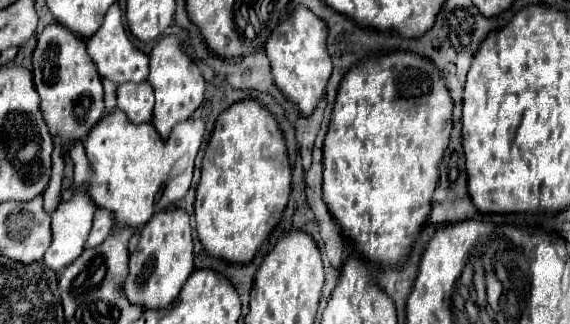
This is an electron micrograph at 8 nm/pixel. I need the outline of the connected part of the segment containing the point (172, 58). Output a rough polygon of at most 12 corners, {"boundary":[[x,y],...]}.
{"boundary":[[176,37],[150,53],[154,127],[168,139],[204,99],[200,69]]}

